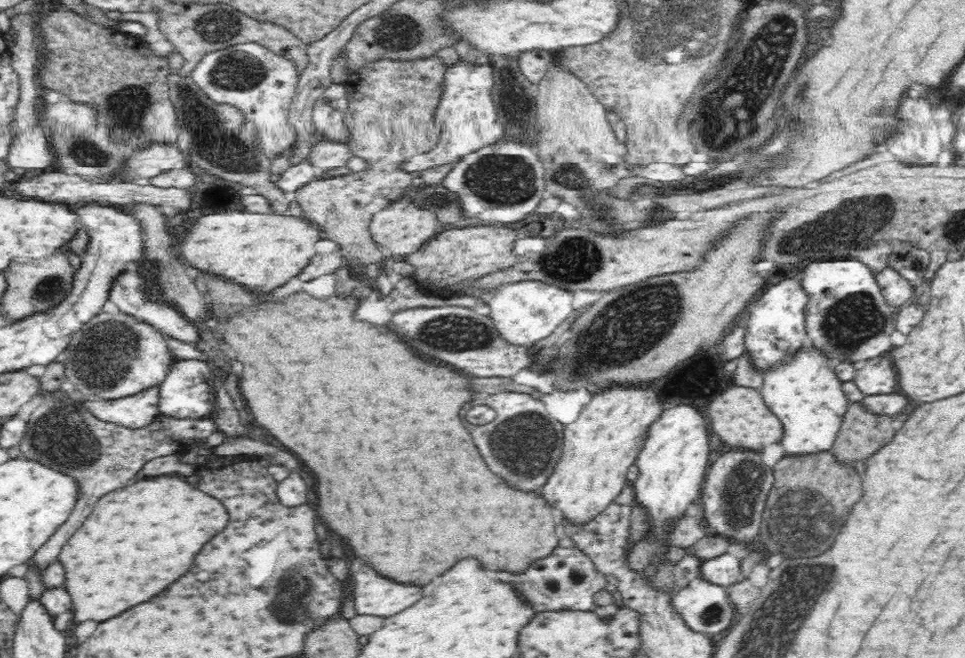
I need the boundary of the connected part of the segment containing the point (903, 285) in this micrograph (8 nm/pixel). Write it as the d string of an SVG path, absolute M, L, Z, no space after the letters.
M887 267L882 272L875 273L875 278L888 303L900 307L913 300L914 284L904 279L894 268Z

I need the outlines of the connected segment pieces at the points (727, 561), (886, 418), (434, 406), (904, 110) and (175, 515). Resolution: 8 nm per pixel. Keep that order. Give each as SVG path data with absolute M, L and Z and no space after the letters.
M724 553L714 558L702 560L701 575L712 583L726 587L742 578L740 559L729 553Z
M849 402L833 442L834 456L839 462L864 462L892 438L893 419L894 416L870 411L864 402Z
M198 270L194 284L196 286L200 284L204 288L202 297L205 297L205 306L207 306L208 321L205 325L208 326L208 332L212 336L218 336L218 328L224 328L224 332L220 334L222 342L230 346L234 354L238 354L236 360L244 366L244 372L240 374L240 394L244 402L248 404L250 414L260 426L264 426L276 440L280 440L284 446L296 452L316 472L316 478L318 478L316 494L318 494L318 500L322 502L318 504L320 508L318 512L322 514L322 518L328 522L332 530L342 534L352 544L352 548L362 560L376 564L380 572L388 572L388 576L396 576L396 580L416 580L416 584L426 584L436 574L446 572L452 564L456 564L460 556L480 556L480 560L484 560L488 568L496 568L496 570L498 568L524 570L526 568L524 564L528 564L532 558L546 556L558 544L554 529L554 516L544 496L536 491L522 492L520 488L510 486L504 478L500 478L498 474L490 472L490 468L486 468L482 454L474 446L472 436L468 428L462 424L460 414L458 414L460 408L466 402L470 402L474 396L470 388L472 380L460 374L460 368L452 368L452 364L440 364L440 360L428 360L428 356L424 356L422 352L414 352L402 340L392 320L384 320L384 324L372 324L372 320L364 320L364 316L360 316L360 298L354 298L354 296L344 298L328 296L320 300L316 296L308 296L306 292L294 292L266 306L265 292L253 292L235 280L217 276L212 272Z
M904 92L900 96L900 102L898 102L896 112L894 112L894 116L897 118L895 129L883 138L882 146L884 146L885 151L894 154L898 160L912 165L936 162L943 149L937 125L932 119L931 109L931 105L928 106L924 98L912 98Z
M176 476L140 480L116 492L110 492L108 496L104 496L104 500L100 500L100 504L96 504L88 520L84 520L84 524L68 538L59 552L58 559L64 564L66 572L64 586L70 592L74 604L72 620L84 622L92 618L102 622L162 592L180 576L184 576L184 572L188 572L194 556L226 524L228 512L220 500L200 492L198 488Z

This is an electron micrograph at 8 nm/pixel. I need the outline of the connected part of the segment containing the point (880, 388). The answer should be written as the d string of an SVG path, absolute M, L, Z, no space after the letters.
M888 354L856 361L854 368L853 382L865 396L898 391L898 377Z

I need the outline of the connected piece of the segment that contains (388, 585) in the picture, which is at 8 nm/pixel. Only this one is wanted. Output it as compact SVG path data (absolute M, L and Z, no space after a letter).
M362 564L354 574L352 596L356 613L382 616L393 615L424 596L422 586L396 582L386 578L368 564Z

